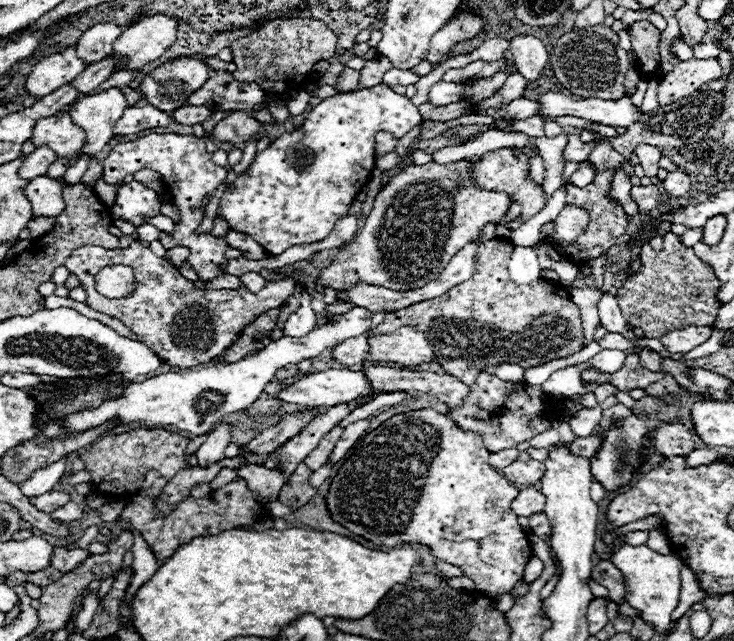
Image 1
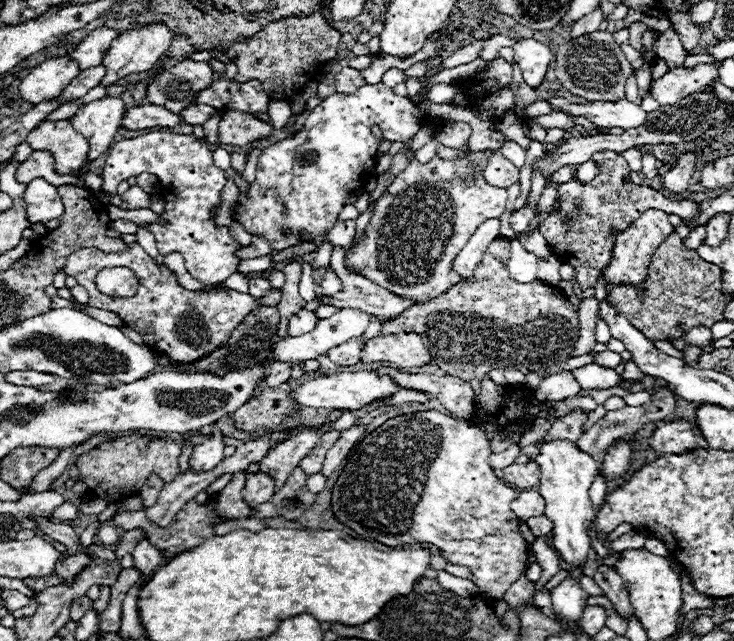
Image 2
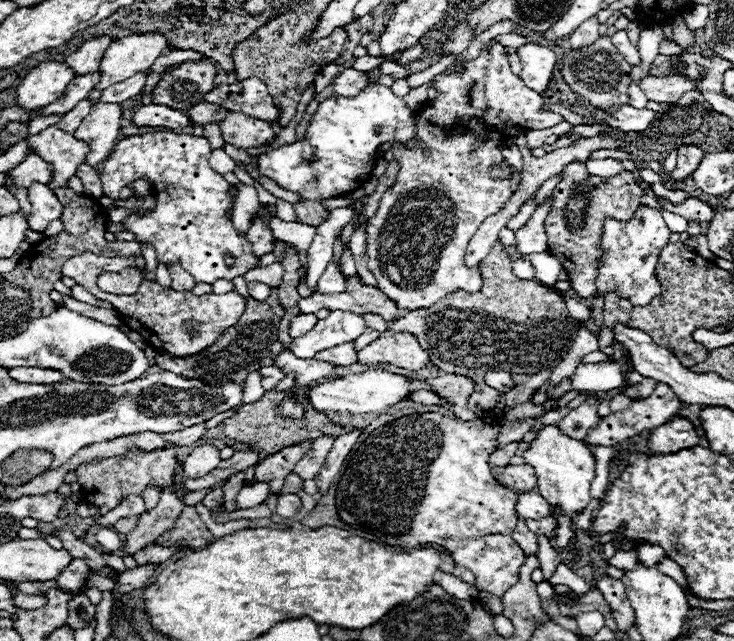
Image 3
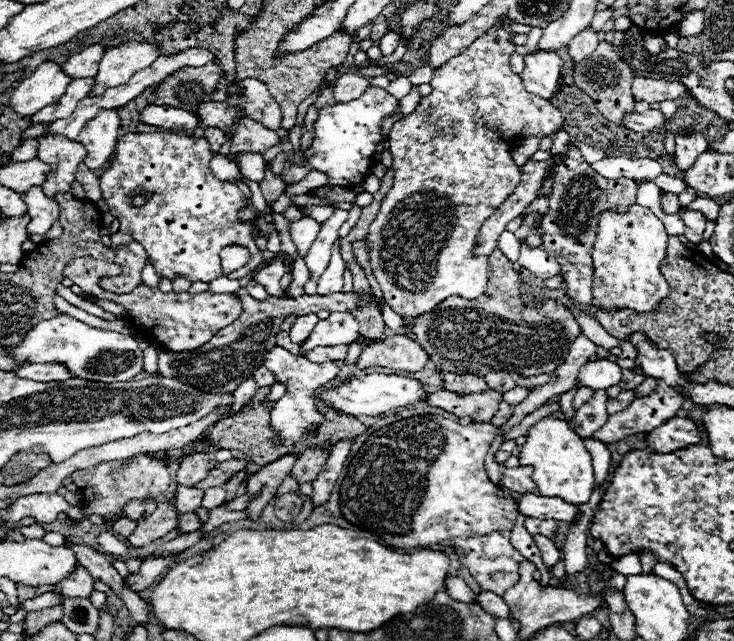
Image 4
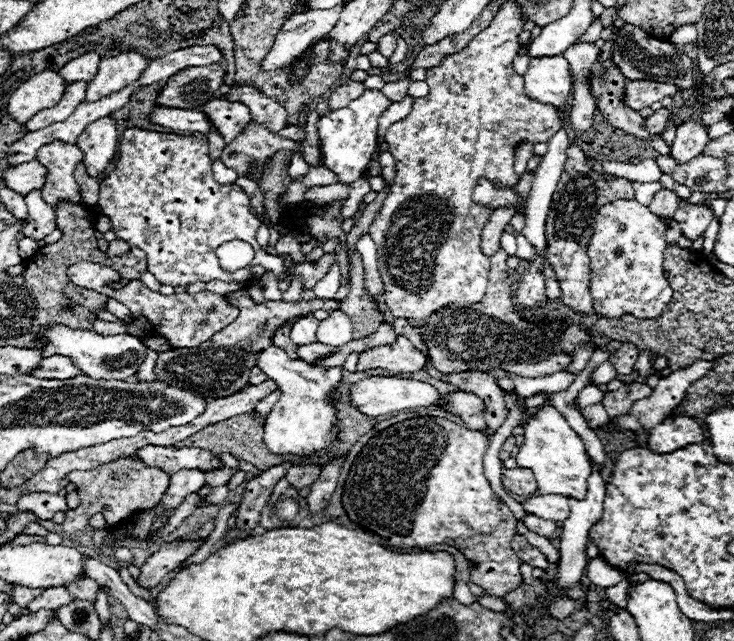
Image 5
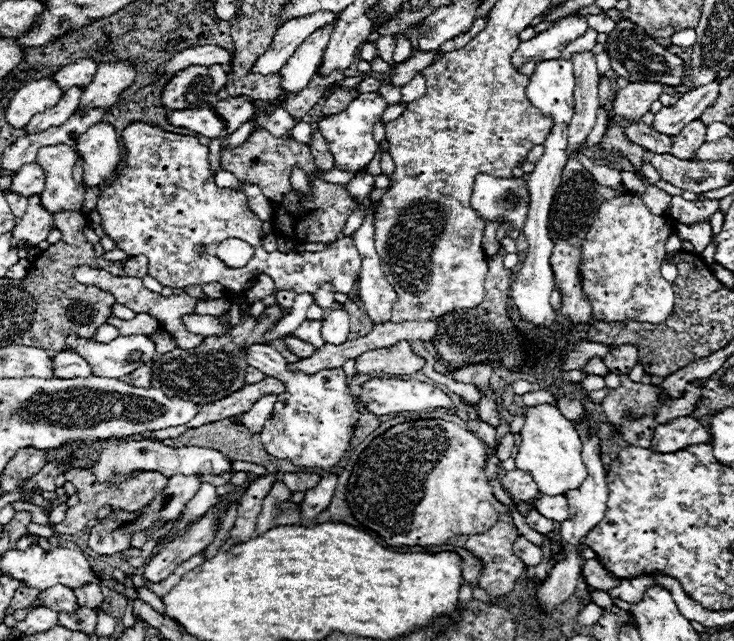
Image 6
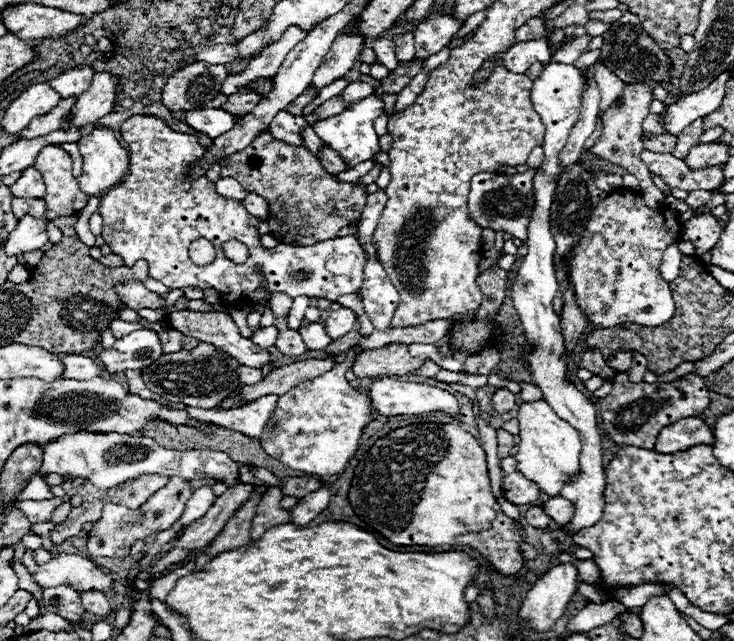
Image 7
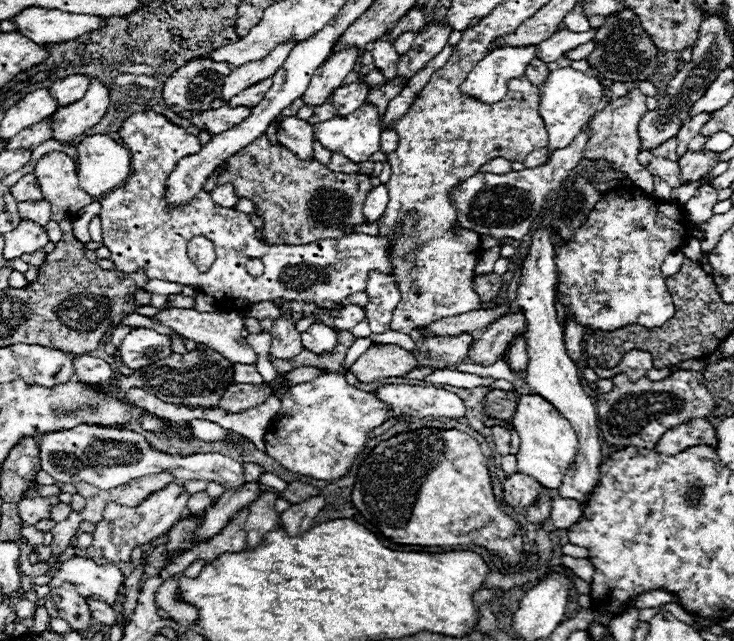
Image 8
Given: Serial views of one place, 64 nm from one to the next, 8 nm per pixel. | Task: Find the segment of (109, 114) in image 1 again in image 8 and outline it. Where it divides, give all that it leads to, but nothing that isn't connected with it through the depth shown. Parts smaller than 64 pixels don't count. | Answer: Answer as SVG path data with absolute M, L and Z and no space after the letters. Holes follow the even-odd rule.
M106 134L80 140L78 158L80 188L94 198L120 186L130 174L130 152Z

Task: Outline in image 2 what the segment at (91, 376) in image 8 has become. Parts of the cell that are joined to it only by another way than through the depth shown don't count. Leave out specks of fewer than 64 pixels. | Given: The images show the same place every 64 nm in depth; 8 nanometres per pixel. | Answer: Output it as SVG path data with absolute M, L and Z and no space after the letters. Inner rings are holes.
M26 370L26 372L10 372L10 374L6 374L6 382L20 384L20 386L42 386L42 384L54 382L54 376L44 374L44 372Z

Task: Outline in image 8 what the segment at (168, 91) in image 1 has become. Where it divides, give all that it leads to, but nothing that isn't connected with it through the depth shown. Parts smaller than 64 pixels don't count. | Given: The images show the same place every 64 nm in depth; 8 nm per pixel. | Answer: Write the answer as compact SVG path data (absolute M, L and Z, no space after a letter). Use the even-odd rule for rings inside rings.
M194 58L190 62L186 62L184 66L180 66L164 84L162 88L162 98L166 102L166 106L180 114L184 110L208 110L210 108L210 102L220 98L220 92L222 92L222 84L226 80L226 76L230 74L232 70L228 68L226 62L212 62L210 58Z

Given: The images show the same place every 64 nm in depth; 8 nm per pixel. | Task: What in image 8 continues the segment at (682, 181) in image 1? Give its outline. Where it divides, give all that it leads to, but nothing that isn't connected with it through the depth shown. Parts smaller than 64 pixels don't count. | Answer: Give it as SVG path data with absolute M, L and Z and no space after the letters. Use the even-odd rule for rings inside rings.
M702 112L702 114L698 114L698 116L694 116L694 118L690 118L682 128L680 128L680 132L678 132L678 156L684 156L686 154L686 146L688 146L688 142L694 138L694 136L698 136L700 134L700 128L710 120L710 116L712 114L708 114L708 112Z

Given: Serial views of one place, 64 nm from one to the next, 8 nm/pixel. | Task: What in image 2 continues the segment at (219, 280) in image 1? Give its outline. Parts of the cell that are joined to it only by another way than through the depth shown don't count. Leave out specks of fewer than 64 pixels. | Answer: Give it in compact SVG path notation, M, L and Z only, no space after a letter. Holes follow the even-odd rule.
M234 274L230 276L226 282L222 282L226 288L230 290L238 290L238 292L246 292L246 286L248 286L248 280L244 274Z

